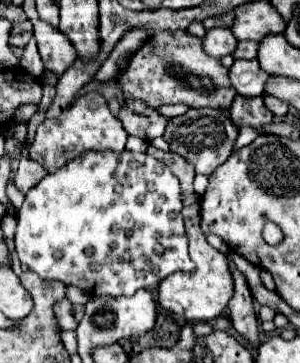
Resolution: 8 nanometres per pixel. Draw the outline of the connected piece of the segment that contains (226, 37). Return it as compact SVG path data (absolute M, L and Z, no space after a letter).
M211 29L203 39L203 47L205 47L205 53L219 59L225 55L231 55L237 49L237 39L235 35L231 35L231 29Z

